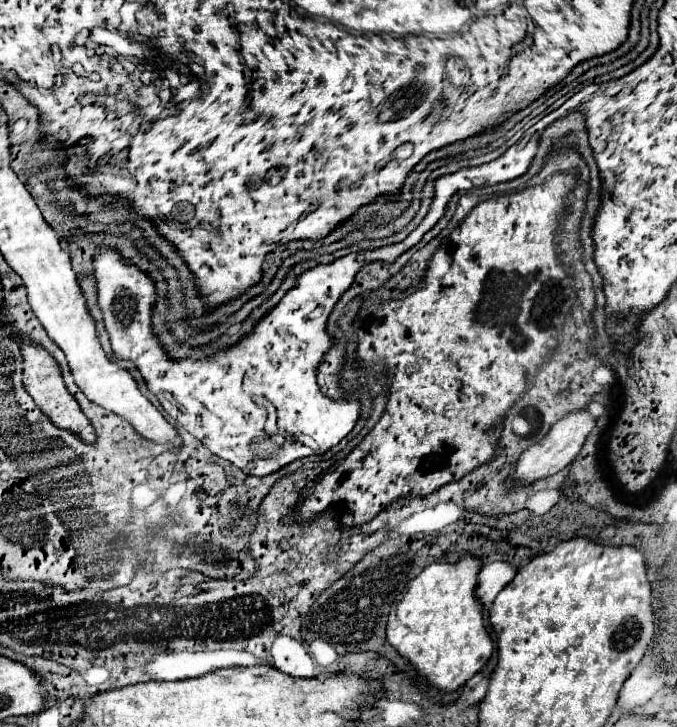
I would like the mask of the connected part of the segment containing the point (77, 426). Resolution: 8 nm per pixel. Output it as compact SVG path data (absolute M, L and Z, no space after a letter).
M23 339L19 345L21 345L21 355L23 355L23 387L33 397L35 405L43 411L43 415L47 415L47 419L55 427L79 435L83 439L83 443L93 443L95 441L95 431L93 431L91 423L87 421L87 417L83 415L83 411L79 409L77 401L67 391L57 359L45 347L41 347L35 341Z

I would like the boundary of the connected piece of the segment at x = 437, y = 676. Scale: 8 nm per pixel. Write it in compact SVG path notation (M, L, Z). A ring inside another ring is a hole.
M467 555L463 561L459 561L455 565L449 565L449 563L433 563L433 565L425 567L411 583L407 584L406 588L395 599L399 603L394 602L390 610L387 621L387 641L389 641L389 645L415 667L415 671L419 673L419 677L423 677L433 689L443 691L443 693L453 693L459 687L463 687L475 673L479 673L483 669L483 665L489 661L489 657L493 653L493 641L491 641L491 637L489 637L489 633L487 633L487 629L483 625L483 613L481 613L483 607L481 607L481 603L475 597L475 585L477 585L477 573L479 571L481 571L481 561L477 557L471 557L471 555Z

